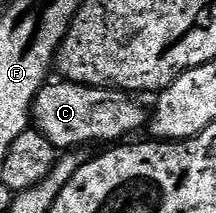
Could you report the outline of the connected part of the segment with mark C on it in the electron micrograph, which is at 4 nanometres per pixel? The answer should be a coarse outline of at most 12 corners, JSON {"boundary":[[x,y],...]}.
{"boundary":[[44,84],[34,127],[57,150],[111,146],[148,123],[134,95]]}

